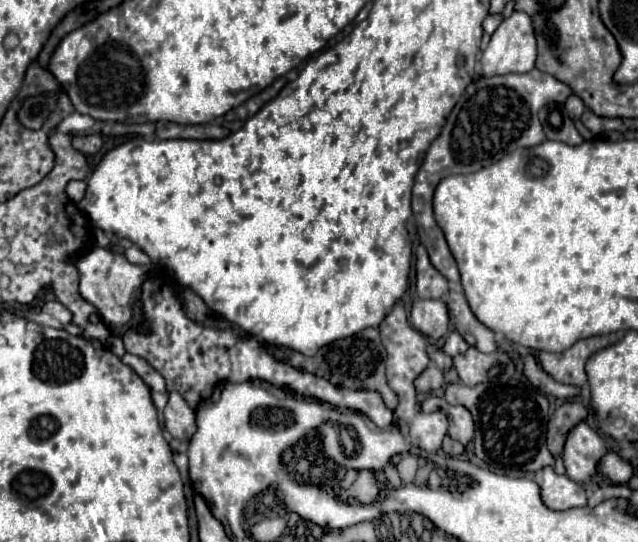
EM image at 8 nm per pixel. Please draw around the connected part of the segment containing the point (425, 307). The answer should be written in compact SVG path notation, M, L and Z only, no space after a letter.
M419 299L411 309L411 325L431 341L447 335L449 315L441 299Z

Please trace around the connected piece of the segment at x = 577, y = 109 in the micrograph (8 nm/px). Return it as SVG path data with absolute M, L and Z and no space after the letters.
M571 95L571 97L565 101L565 111L569 113L569 117L573 117L573 121L579 121L579 119L581 119L583 109L585 109L583 101L581 101L579 97L575 97L575 95Z

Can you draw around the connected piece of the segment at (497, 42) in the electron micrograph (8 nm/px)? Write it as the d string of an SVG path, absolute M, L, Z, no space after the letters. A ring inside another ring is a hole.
M515 11L491 35L487 49L481 55L483 77L497 73L527 73L535 67L537 41L527 13Z

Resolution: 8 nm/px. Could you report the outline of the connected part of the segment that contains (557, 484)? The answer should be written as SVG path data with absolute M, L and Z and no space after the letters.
M553 467L541 469L539 485L541 485L543 503L549 509L565 511L565 509L587 505L587 495L585 495L583 485L571 481L567 475L557 475Z

